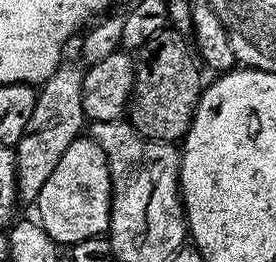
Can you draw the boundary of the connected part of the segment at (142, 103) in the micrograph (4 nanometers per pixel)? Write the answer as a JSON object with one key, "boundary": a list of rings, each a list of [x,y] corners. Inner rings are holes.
{"boundary":[[[166,29],[136,48],[133,97],[129,100],[127,119],[140,135],[146,135],[148,139],[159,139],[163,143],[184,140],[193,114],[197,112],[203,90],[202,68],[194,44],[185,39],[188,39],[186,32]]]}

